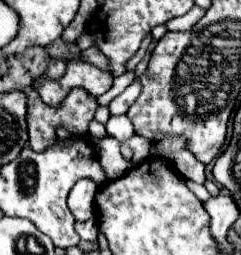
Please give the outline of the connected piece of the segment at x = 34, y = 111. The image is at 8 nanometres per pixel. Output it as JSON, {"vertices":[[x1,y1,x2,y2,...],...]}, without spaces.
{"vertices":[[73,88,63,104,59,106,49,106,49,104,43,104,43,100,39,100,39,94,35,90,29,92,29,108,27,108,27,124,29,124,29,148,33,148,35,152,45,152,47,148,51,148,55,142,57,142,57,134,55,130,59,126,63,126,65,130,69,132,77,132,77,134,83,134,87,132,87,126,89,122,93,120,95,116,95,110,97,110,97,98,91,96,89,92,83,92,83,88]]}

